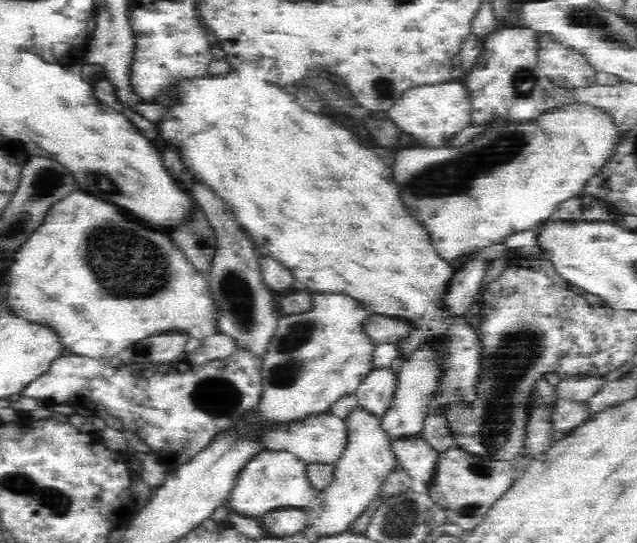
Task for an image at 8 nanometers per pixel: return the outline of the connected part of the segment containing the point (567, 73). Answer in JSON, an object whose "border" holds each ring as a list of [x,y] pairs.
{"border":[[[538,37],[538,67],[557,87],[581,89],[596,83],[594,69],[574,51]]]}

